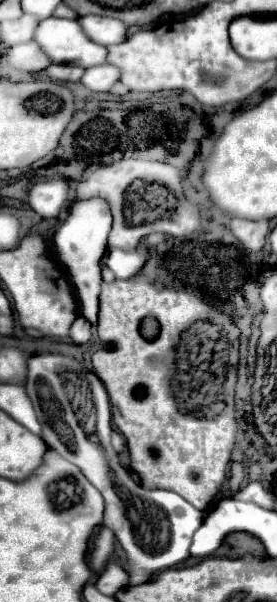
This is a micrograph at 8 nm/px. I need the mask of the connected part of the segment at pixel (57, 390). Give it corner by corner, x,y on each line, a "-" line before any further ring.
41,353
29,359
25,387
39,423
45,425
41,427
43,441
63,455
63,459
75,463
87,481
91,481
103,495
105,525
119,539
131,565
129,585
145,583
147,575
169,569
171,565
187,559
191,537
203,523
205,513
173,491
137,487
137,481
131,479
127,469
119,463
117,451
111,447
111,405
99,377
85,371
71,357

